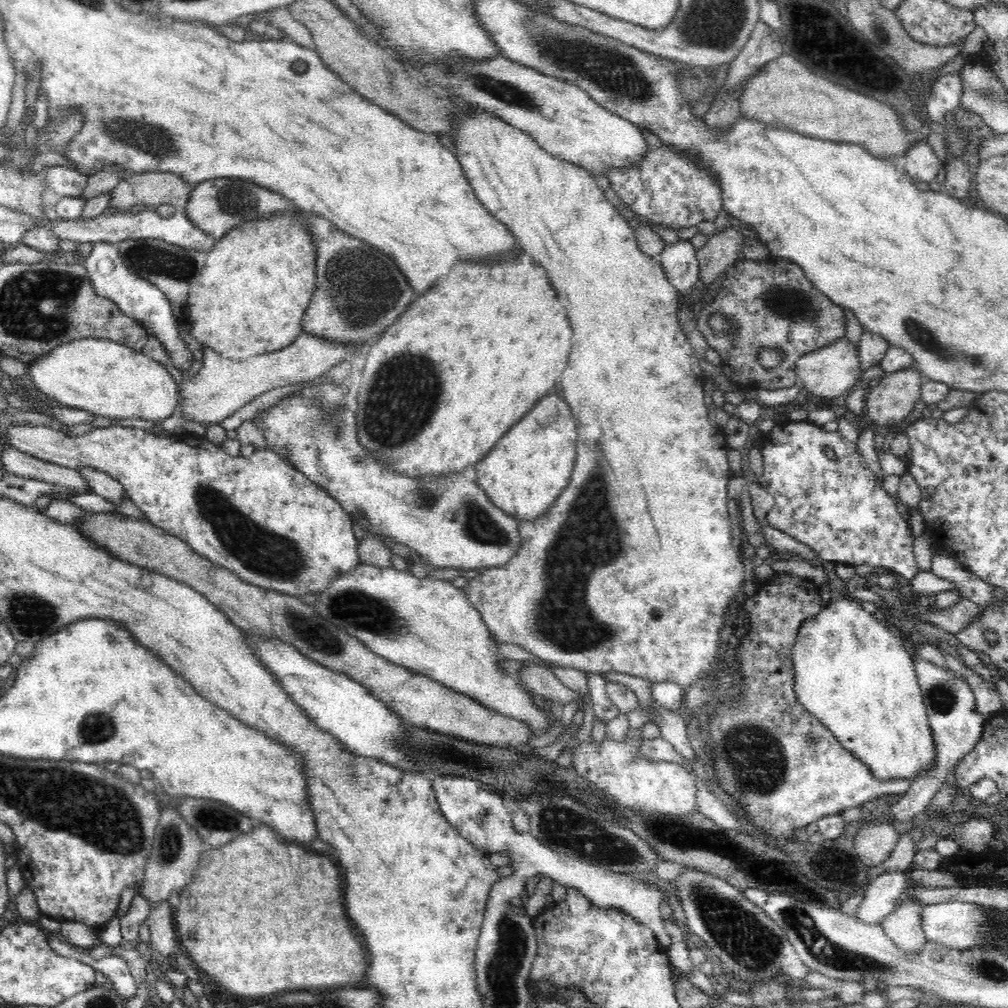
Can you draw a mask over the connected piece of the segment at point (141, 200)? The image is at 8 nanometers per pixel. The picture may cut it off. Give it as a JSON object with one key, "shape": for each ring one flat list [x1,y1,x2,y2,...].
{"shape":[[141,172,125,175,125,179,112,188,112,200,106,206,119,210,141,204,145,208,172,205,184,211,193,185,172,172]]}

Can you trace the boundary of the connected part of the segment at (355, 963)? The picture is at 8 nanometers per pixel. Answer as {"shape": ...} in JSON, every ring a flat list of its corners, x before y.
{"shape":[[266,824,220,848,205,848,192,880,174,903,178,909,173,915,175,929,184,954,232,994,258,998,276,992,344,986,366,974,366,952,344,912,338,866,326,856,284,844]]}

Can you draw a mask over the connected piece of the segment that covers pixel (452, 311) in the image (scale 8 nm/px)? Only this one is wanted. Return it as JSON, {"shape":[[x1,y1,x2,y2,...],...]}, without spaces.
{"shape":[[520,252,514,260,502,260,498,264,462,262,448,276,438,280,438,284,434,284,430,292,416,298,410,304,410,308,398,318,398,322,394,322,386,332,371,342,371,349,366,355,366,366,357,395,356,420,360,445,366,446,373,457,385,464,389,470,412,478,463,473,470,464,476,465,480,462,494,448,494,444,534,408,532,404,554,392,556,382,568,367,569,352,572,348,570,320,568,314,562,310,562,304,556,292,552,290,550,280,546,280,544,274,546,272,542,272,542,268,534,264,534,260,524,252]]}

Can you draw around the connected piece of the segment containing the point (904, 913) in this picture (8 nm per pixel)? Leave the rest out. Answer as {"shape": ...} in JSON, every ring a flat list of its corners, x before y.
{"shape":[[909,898,884,920,882,926,896,948,904,952,918,952,924,948,927,936,922,929,924,904]]}

